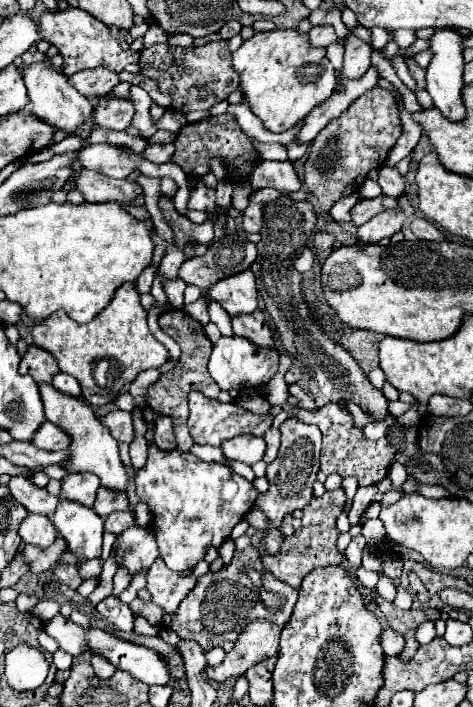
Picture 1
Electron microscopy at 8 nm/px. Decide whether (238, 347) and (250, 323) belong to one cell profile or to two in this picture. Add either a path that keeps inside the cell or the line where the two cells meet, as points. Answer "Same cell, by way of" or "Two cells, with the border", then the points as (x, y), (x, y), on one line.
Two cells, with the border (234, 335), (248, 338), (248, 340), (264, 348), (277, 346)

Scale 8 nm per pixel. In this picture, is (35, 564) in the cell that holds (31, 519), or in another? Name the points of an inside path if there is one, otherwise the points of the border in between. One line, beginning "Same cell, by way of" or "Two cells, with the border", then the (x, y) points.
Two cells, with the border (22, 545), (32, 545), (35, 546), (37, 549), (47, 550), (57, 540), (58, 534)

